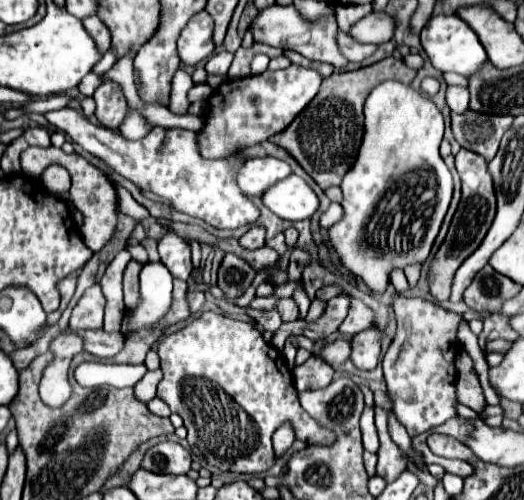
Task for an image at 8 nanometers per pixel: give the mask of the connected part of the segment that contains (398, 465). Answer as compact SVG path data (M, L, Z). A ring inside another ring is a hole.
M375 408L375 426L379 430L379 462L377 462L377 474L385 478L387 482L393 482L395 476L399 476L407 468L407 456L403 450L391 440L387 432L387 412L381 408Z

